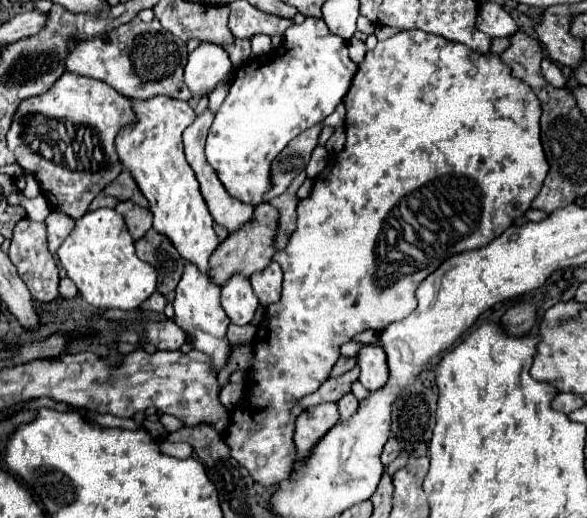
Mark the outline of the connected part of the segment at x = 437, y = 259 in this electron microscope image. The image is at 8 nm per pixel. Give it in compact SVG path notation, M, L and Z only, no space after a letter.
M402 30L396 36L378 42L376 48L366 54L364 62L358 66L352 86L344 98L344 104L348 108L346 150L342 150L340 154L328 160L328 166L324 168L320 178L316 178L310 198L298 202L296 232L292 234L288 246L282 252L274 254L274 260L280 262L284 272L282 298L266 308L266 318L262 320L258 328L258 338L252 344L254 360L246 376L246 392L244 392L244 402L240 406L242 410L236 408L230 412L230 426L222 434L222 440L228 444L232 458L236 458L250 472L254 482L258 482L264 488L278 486L282 480L290 478L292 464L296 458L296 446L292 438L296 416L292 414L292 408L302 396L316 392L328 380L330 370L340 358L340 346L350 342L358 332L364 330L382 332L388 324L410 316L418 306L416 288L428 274L432 274L444 262L444 252L446 258L450 258L452 254L472 250L474 246L484 246L484 242L490 242L492 238L496 238L496 234L502 234L506 228L512 226L514 218L524 216L524 212L530 208L532 198L540 192L540 186L548 174L548 162L544 158L542 142L540 142L540 116L542 116L540 100L528 84L512 76L512 70L500 60L498 54L492 52L482 54L470 50L464 44L450 42L436 34L428 34L420 30Z

